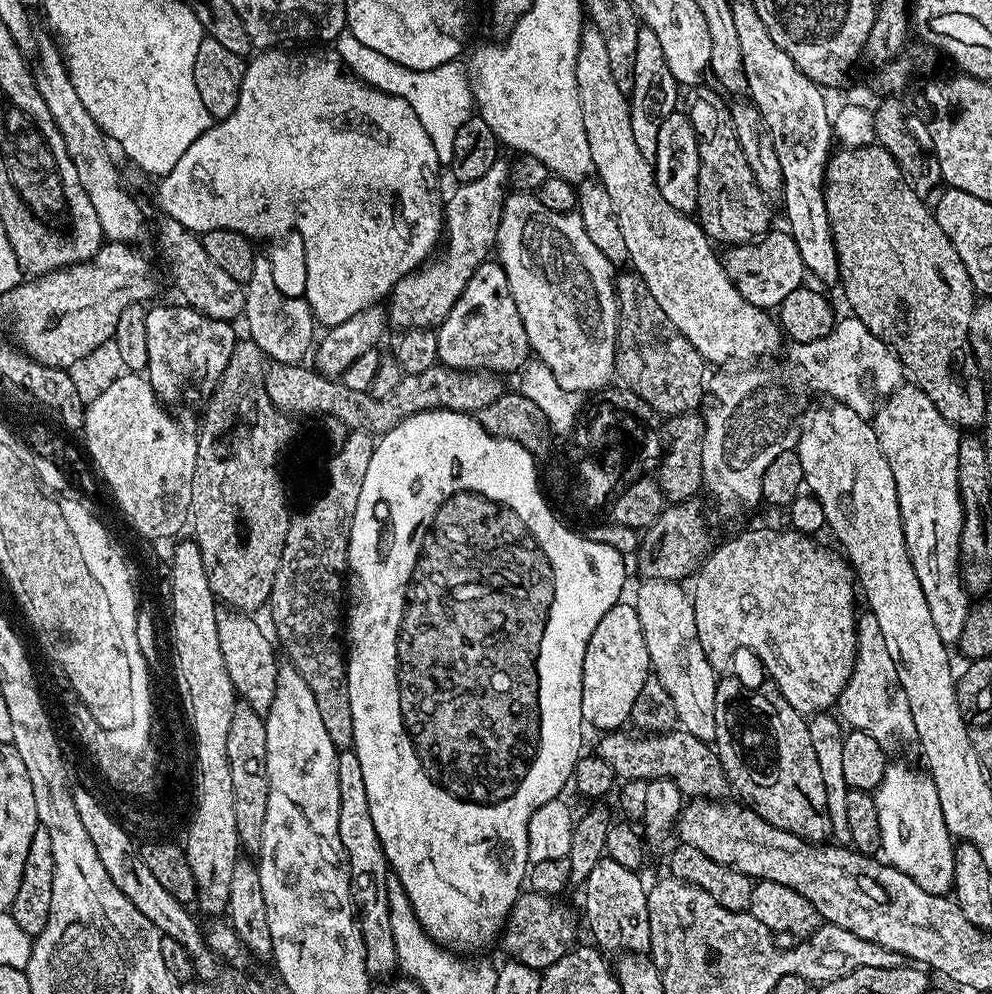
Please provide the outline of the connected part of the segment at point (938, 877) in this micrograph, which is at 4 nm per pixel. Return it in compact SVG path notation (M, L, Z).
M892 762L884 781L877 786L874 795L878 806L880 852L883 859L902 870L906 878L914 878L926 894L947 896L953 891L955 882L954 837L946 830L942 802L938 802L938 790L931 776L920 772L915 772L908 764Z

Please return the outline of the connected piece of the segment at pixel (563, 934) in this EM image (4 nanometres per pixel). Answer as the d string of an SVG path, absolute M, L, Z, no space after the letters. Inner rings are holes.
M531 890L521 891L520 897L514 902L514 906L510 910L507 922L504 923L504 931L502 933L502 944L504 940L504 948L508 951L507 955L511 959L522 962L526 966L543 970L554 962L558 962L558 958L562 958L577 943L576 940L576 916L564 904L559 904L559 899L543 896Z

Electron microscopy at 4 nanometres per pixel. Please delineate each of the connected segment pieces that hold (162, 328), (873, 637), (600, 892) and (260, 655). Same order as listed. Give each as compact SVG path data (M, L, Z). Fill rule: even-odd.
M187 306L180 308L148 308L146 314L146 379L154 394L162 401L176 400L191 380L215 382L226 370L230 354L238 339L233 325L227 320L210 318Z
M865 611L856 621L856 661L854 670L846 682L838 701L838 716L849 729L868 732L875 740L889 742L897 736L911 741L915 737L914 718L910 718L910 702L906 702L906 690L898 682L898 670L894 658L886 650L878 618Z
M610 859L600 860L584 880L584 916L592 931L595 947L611 954L648 954L650 946L650 914L648 913L648 888L635 872L626 870Z
M219 609L216 614L218 642L222 651L222 660L226 665L226 672L237 692L237 697L248 703L251 710L265 717L274 702L274 690L278 682L280 664L278 659L276 660L277 649L270 636L270 641L268 641L267 634L252 620L255 619L247 613ZM271 643L274 649L272 649Z

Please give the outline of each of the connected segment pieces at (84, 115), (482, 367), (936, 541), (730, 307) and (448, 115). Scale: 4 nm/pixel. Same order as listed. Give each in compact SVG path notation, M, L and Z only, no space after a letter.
M48 40L41 42L40 65L35 66L34 77L38 94L42 94L46 106L50 109L50 118L54 118L62 134L62 142L66 142L66 154L70 154L70 162L74 162L74 170L78 170L78 182L82 182L86 198L90 198L90 203L94 205L94 214L98 214L104 240L135 245L136 239L144 232L144 212L120 185L116 164L108 153L106 137L94 122L94 118L90 118L86 106L82 106L82 98L78 98L78 90L74 90L74 82L70 82L64 57L53 41L52 44Z
M489 258L474 270L466 290L454 302L454 310L439 328L435 329L438 338L438 361L448 368L467 372L519 373L530 360L530 349L526 338L526 326L514 306L514 294L510 294L510 282L506 270L499 259Z
M912 382L901 383L877 407L874 427L882 446L882 454L886 454L886 462L890 462L890 470L894 473L906 550L910 554L914 574L918 574L918 582L922 582L922 594L926 594L926 606L930 606L930 619L938 630L938 638L946 645L955 645L962 634L962 626L966 626L970 607L970 593L964 589L964 582L960 579L960 535L964 517L958 490L958 446L961 433L956 425L938 414L938 406L934 406L934 402L930 402L923 390Z
M588 26L581 31L580 45L578 46L578 58L576 59L576 77L578 78L578 102L582 106L582 126L586 126L586 142L590 142L590 158L594 169L594 176L606 188L610 194L611 201L614 202L614 208L617 210L619 225L622 228L623 237L626 240L626 248L629 251L628 259L631 267L646 282L646 286L650 286L650 294L654 294L658 306L662 306L662 310L666 313L666 318L670 318L670 322L674 322L674 326L678 326L678 330L687 338L694 346L694 350L698 350L698 354L709 365L724 364L727 360L748 360L744 362L752 362L755 356L764 356L760 358L768 358L771 352L776 352L780 348L780 340L782 341L782 332L778 327L777 321L772 320L765 309L754 306L750 302L746 302L746 298L742 298L742 294L738 294L738 290L734 286L732 279L726 274L721 257L716 256L717 249L714 247L713 241L708 239L704 229L691 215L674 210L674 206L670 206L670 202L666 202L666 198L662 198L662 190L658 190L656 185L656 170L653 161L647 160L642 154L642 150L638 150L638 146L634 143L634 130L630 126L630 107L629 97L621 90L618 90L617 83L614 82L613 73L610 71L609 54L607 54L605 43L602 36L596 28Z
M347 30L336 37L334 48L345 69L350 70L355 79L363 80L371 88L376 88L387 96L402 98L409 104L414 114L418 114L422 126L426 126L426 134L430 134L430 142L434 144L440 164L448 166L453 153L454 134L474 115L472 85L465 65L463 68L463 63L453 62L438 66L434 70L403 68L398 62L386 60L382 54L362 46L358 38L354 38L354 34Z

